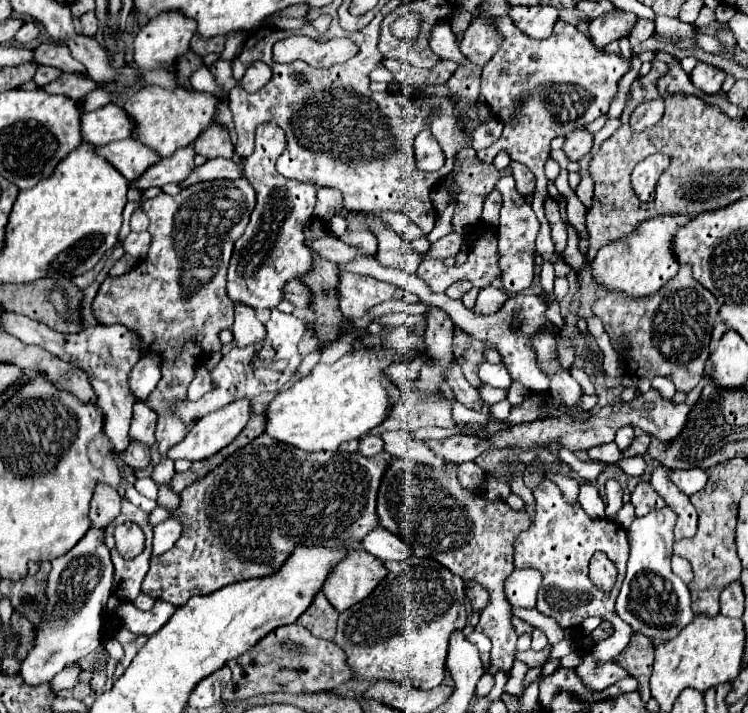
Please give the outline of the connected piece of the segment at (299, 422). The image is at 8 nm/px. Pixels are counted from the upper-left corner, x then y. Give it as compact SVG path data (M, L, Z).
M380 345L378 347L362 347L354 353L344 355L338 363L334 365L324 365L318 363L314 371L298 381L292 383L292 387L280 391L266 407L266 435L280 441L288 443L294 447L300 447L302 451L338 451L338 445L350 439L360 439L374 427L378 427L388 411L388 393L382 387L382 383L390 381L384 375L384 367L394 363L394 355L390 351L384 351Z

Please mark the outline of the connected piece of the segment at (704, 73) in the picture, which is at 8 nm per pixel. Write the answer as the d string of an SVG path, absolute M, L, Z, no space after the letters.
M698 63L694 67L694 71L690 73L690 81L694 83L694 87L698 87L704 93L718 93L724 79L726 79L726 73L714 69L712 65L706 65L706 63Z

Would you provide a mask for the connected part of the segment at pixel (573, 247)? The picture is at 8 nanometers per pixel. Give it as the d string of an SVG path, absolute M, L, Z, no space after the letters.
M566 221L566 231L568 231L568 245L562 251L562 259L574 273L580 273L586 267L586 259L578 251L578 231L568 221Z

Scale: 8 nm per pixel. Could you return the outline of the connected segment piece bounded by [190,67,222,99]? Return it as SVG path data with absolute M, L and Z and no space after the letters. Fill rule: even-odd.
M208 67L198 69L198 71L190 77L190 83L192 83L192 87L194 87L196 91L208 91L208 93L216 95L218 99L222 97L222 89L220 89L220 85L216 83L216 79L214 79L214 75L210 73Z

